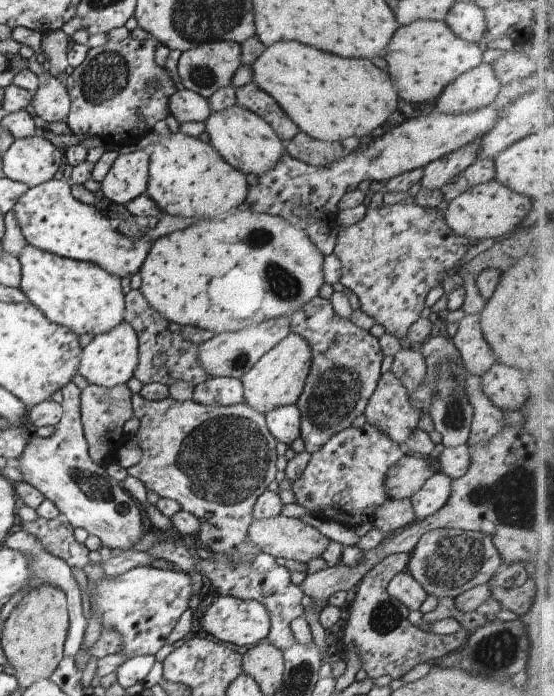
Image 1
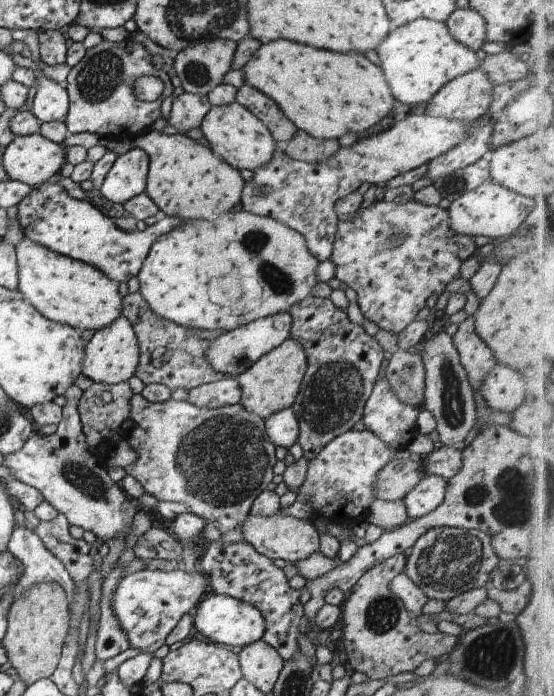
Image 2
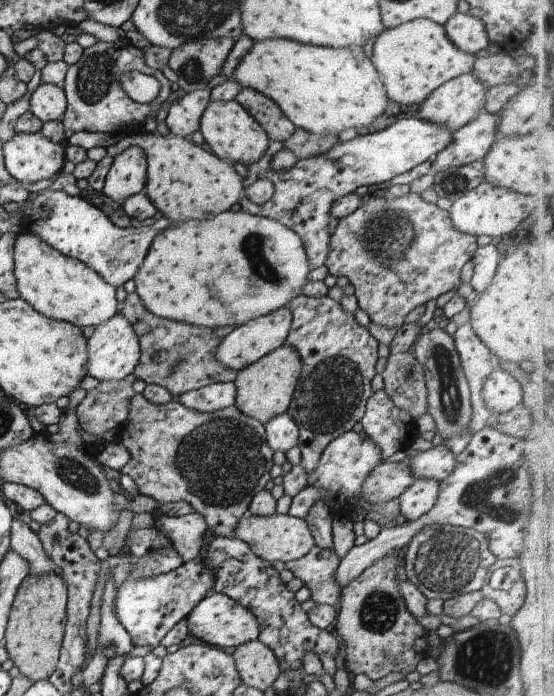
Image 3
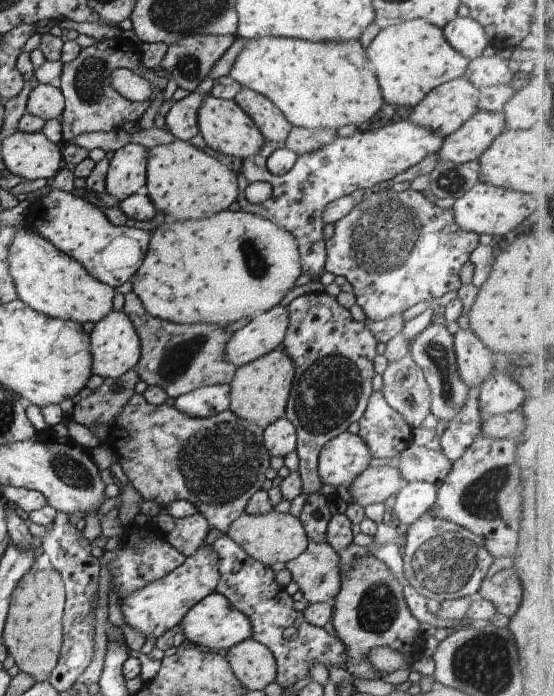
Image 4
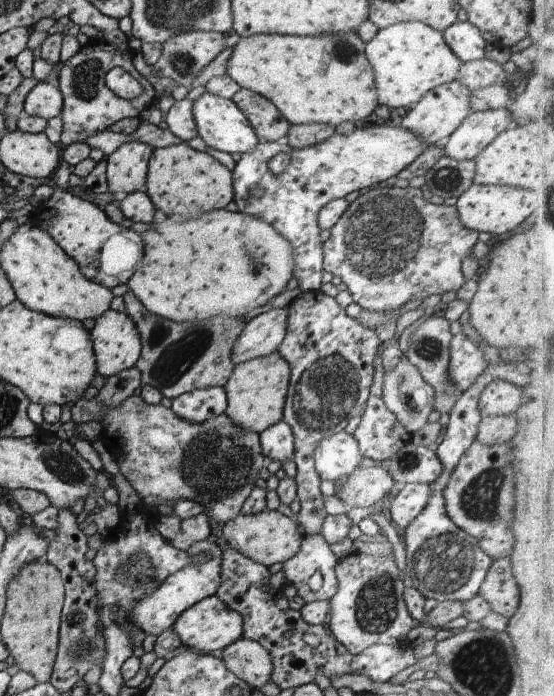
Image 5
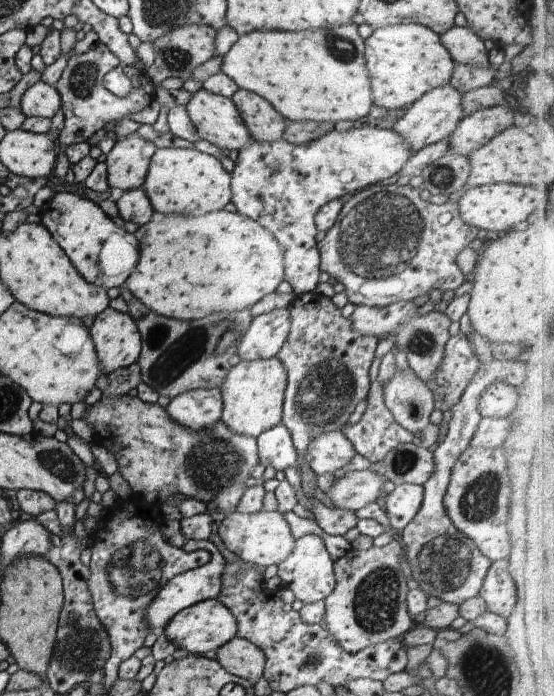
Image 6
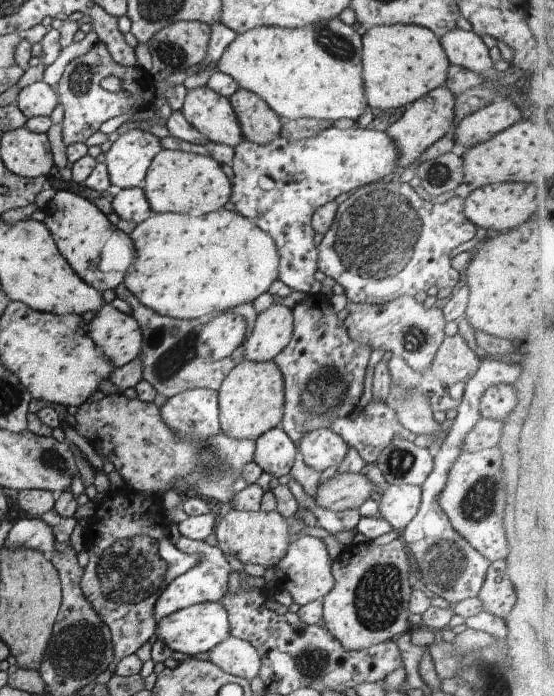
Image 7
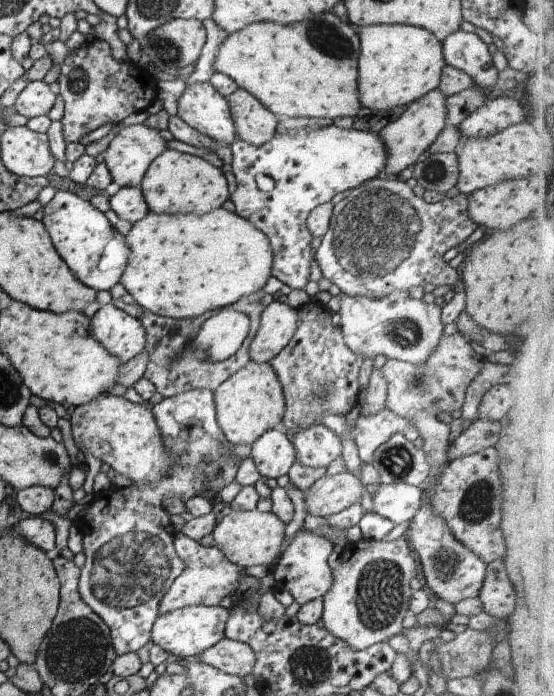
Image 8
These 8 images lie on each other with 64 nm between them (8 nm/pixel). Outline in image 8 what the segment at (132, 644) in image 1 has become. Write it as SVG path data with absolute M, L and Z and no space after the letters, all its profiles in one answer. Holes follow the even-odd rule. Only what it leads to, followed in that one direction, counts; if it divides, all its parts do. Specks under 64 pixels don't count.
M184 533L175 534L173 540L175 551L185 562L182 574L173 582L173 585L162 597L159 614L164 614L176 609L206 605L215 607L224 605L236 598L236 590L240 584L240 576L247 574L246 568L231 563L218 547L205 547L198 541L188 538Z

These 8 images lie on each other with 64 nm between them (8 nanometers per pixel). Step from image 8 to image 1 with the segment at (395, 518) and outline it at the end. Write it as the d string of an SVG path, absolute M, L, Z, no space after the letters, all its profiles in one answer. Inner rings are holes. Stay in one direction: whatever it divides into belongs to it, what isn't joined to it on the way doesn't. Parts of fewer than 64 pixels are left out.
M436 472L409 496L415 518L422 520L440 510L451 497L452 481L453 479L444 473Z

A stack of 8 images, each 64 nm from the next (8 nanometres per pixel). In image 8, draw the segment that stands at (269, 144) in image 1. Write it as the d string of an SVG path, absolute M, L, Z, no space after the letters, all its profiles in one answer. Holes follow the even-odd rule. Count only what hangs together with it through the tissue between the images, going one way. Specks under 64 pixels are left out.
M208 81L186 85L178 101L177 115L218 144L232 144L236 140L227 98Z

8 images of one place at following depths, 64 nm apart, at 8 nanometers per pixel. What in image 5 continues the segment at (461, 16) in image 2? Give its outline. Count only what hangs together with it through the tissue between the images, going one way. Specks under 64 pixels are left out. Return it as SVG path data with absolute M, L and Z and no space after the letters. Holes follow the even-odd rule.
M456 21L446 28L443 37L450 50L462 63L484 58L485 38L472 23Z

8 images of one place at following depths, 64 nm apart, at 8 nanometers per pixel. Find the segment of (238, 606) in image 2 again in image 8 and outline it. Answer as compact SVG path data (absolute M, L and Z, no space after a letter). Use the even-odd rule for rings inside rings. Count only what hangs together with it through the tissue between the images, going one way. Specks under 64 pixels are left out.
M228 604L215 607L198 605L159 614L151 630L151 640L154 645L158 645L167 653L180 656L181 659L196 656L225 637L225 626L230 616L229 611Z

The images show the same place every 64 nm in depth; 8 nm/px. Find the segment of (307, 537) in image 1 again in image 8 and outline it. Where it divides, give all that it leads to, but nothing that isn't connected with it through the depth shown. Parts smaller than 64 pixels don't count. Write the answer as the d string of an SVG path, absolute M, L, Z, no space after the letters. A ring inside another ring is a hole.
M231 511L222 515L213 530L215 546L231 563L248 566L268 566L280 554L284 542L284 529L286 524L272 511Z

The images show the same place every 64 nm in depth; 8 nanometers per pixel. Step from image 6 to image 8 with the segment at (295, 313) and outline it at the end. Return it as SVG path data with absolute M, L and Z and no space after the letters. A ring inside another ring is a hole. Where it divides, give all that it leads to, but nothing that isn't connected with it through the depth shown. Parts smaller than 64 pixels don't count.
M309 300L298 310L299 323L288 346L268 364L274 369L285 396L285 413L279 427L290 434L320 423L322 414L345 415L358 402L358 371L363 358L344 342L341 330L332 326L330 310Z

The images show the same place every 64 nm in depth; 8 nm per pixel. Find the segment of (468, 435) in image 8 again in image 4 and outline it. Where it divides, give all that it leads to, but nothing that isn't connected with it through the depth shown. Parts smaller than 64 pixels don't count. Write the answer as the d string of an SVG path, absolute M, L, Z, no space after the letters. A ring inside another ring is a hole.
M520 408L505 415L487 416L481 423L481 434L491 439L518 440L525 425Z

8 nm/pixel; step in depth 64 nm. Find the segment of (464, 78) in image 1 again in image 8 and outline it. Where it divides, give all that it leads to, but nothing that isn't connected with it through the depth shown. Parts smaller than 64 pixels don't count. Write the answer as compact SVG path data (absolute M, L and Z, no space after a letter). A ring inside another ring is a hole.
M432 89L418 100L410 103L397 120L388 123L380 130L380 138L388 156L380 176L384 176L384 178L386 176L399 176L402 170L412 166L420 158L420 155L429 148L441 130L446 127L446 101L447 97L440 89Z

